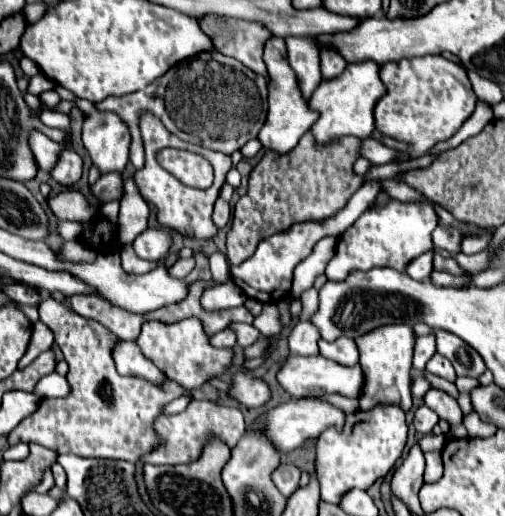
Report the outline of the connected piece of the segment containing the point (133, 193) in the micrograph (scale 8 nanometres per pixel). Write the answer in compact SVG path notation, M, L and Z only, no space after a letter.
M134 179L123 181L124 195L120 199L120 215L118 215L118 233L122 243L132 243L144 229L148 221L148 203L142 199Z

